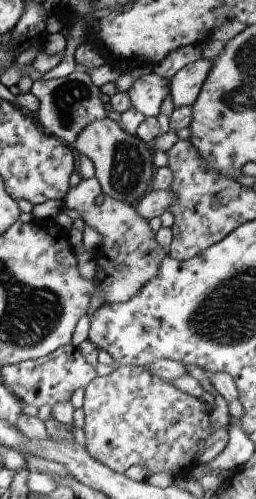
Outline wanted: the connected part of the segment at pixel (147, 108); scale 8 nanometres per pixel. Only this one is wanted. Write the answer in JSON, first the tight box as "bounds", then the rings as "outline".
{"bounds":[127,72,170,117],"outline":[[[151,72],[142,75],[127,90],[133,107],[143,112],[146,117],[157,117],[160,113],[160,104],[170,94],[170,81]]]}

